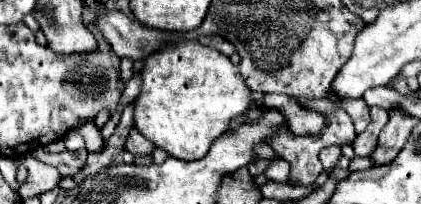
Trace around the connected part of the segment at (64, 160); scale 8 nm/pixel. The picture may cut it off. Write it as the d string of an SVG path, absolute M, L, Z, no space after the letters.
M39 148L39 150L33 152L33 156L39 158L41 162L47 162L47 164L55 166L63 176L73 176L73 174L77 174L77 172L83 168L83 164L85 164L85 148L81 148L81 150L77 150L77 152L65 150L65 152L61 152L61 154L51 154L49 150Z

